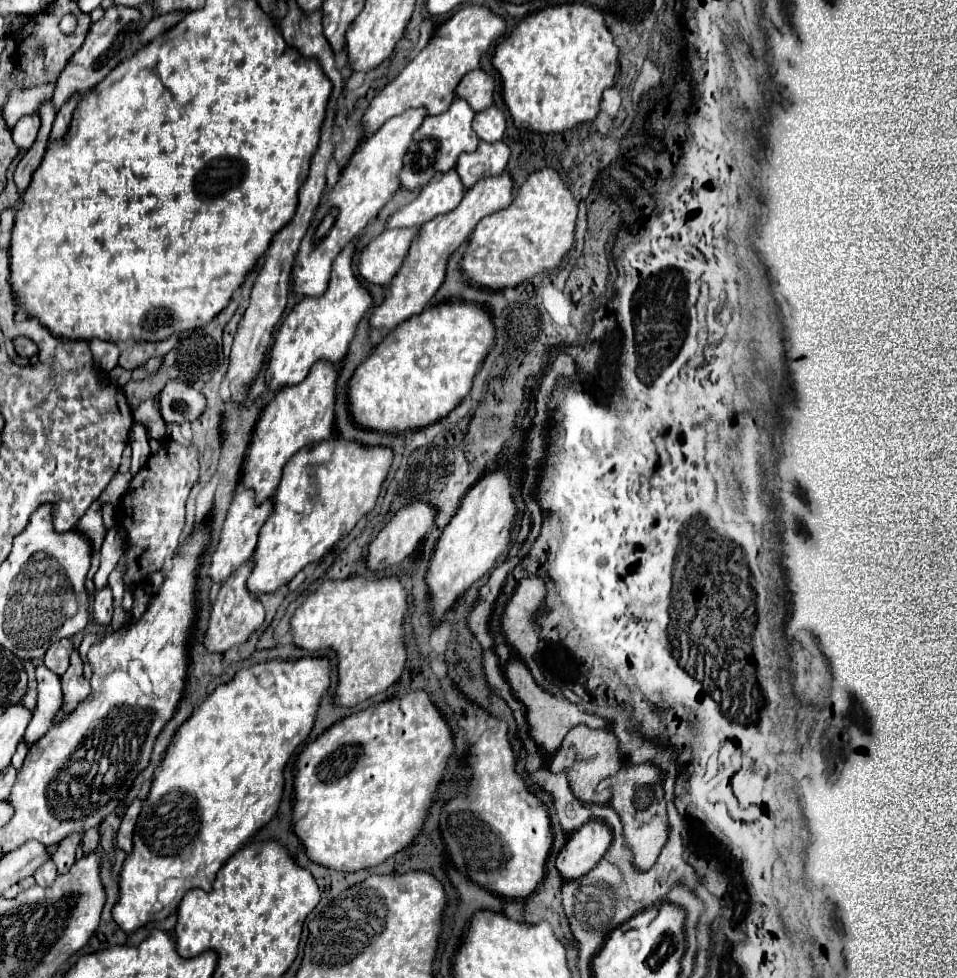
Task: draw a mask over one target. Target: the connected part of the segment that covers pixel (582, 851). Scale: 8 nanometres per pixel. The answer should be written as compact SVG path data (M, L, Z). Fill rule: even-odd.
M588 821L576 833L570 835L568 843L556 857L556 867L566 881L586 875L612 845L612 829L600 825L600 821Z

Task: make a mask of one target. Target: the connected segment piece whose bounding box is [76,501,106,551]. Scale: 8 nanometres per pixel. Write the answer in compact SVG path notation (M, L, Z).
M94 501L88 511L84 513L84 517L76 523L76 529L80 529L90 541L92 541L92 547L98 551L102 541L104 541L104 535L106 535L106 529L102 525L102 511L100 511L100 501Z

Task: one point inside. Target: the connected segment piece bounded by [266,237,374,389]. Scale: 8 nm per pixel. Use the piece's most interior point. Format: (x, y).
(322, 327)

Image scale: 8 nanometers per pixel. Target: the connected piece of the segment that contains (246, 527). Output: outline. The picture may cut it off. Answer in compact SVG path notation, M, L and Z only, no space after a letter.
M244 489L240 493L236 493L232 505L230 505L230 511L228 511L228 517L224 521L224 527L222 527L222 535L220 535L220 543L212 555L212 567L208 571L208 575L214 579L214 581L226 581L228 575L232 571L236 571L244 561L248 561L254 551L256 551L256 545L258 545L258 533L264 525L264 521L272 515L272 499L266 499L262 503L254 501L254 491L252 489Z

